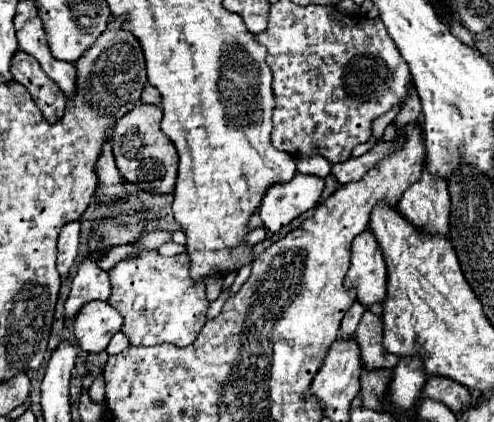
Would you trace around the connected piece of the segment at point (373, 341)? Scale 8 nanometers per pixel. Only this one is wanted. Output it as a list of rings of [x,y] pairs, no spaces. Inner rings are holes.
[[[370,311],[364,313],[356,333],[354,333],[360,349],[362,349],[362,361],[368,371],[374,369],[394,369],[400,359],[396,355],[390,355],[384,351],[382,345],[382,319]]]

